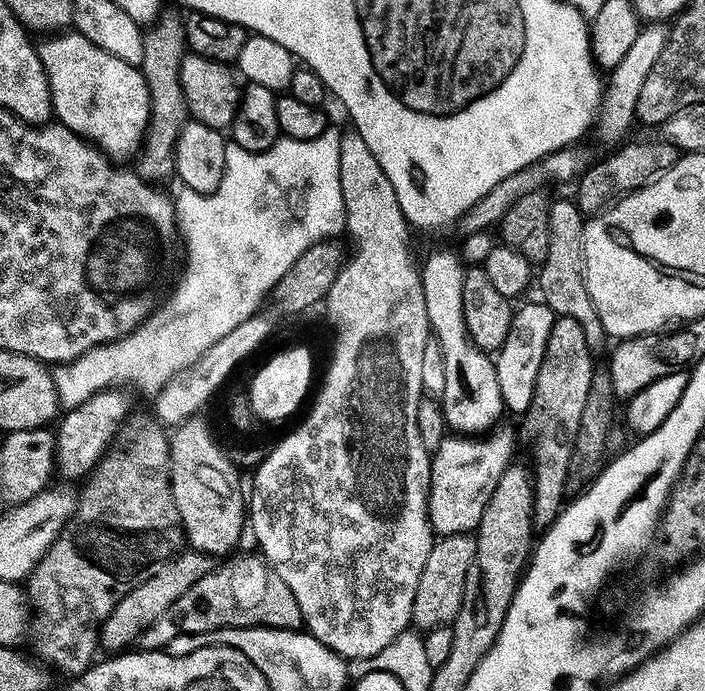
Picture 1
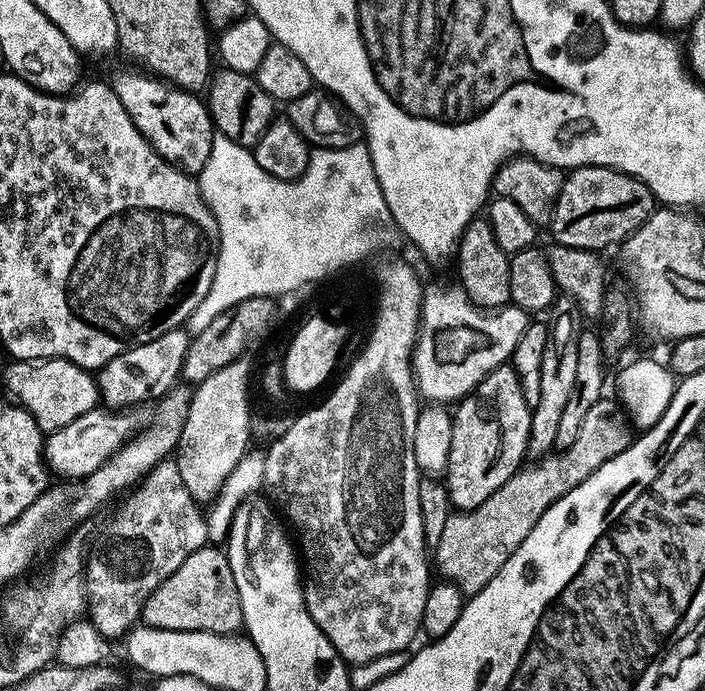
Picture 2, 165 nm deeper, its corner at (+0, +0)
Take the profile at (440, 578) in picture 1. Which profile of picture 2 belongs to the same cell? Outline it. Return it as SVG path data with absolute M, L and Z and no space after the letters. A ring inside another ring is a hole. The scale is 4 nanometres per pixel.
M602 398L594 402L586 418L582 418L578 438L574 438L570 446L539 457L535 462L525 463L477 508L456 510L449 515L446 526L442 526L442 538L438 538L438 546L434 549L435 571L437 568L444 575L441 577L456 586L465 597L478 594L478 590L482 590L482 586L486 586L486 582L506 566L506 558L522 546L526 534L534 530L538 518L546 514L549 506L570 494L574 486L586 482L598 466L622 454L633 439L634 429L615 399Z

